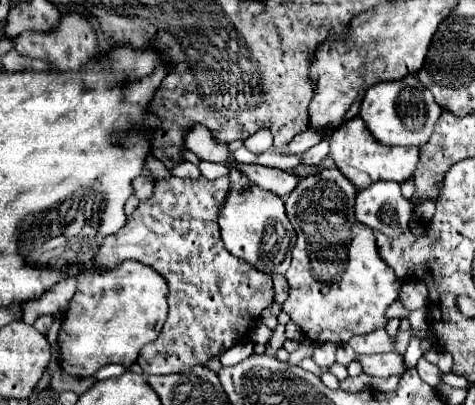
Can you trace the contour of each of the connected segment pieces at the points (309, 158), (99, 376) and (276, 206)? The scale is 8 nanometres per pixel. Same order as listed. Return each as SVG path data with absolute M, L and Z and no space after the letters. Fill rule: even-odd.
M322 139L322 143L310 147L310 151L304 151L302 161L306 165L318 165L318 163L324 161L324 157L328 155L328 151L330 151L330 141L328 139Z
M108 364L99 369L93 377L98 380L104 380L109 377L117 377L125 373L126 368L120 364Z
M232 169L228 173L228 179L230 179L230 193L218 217L226 249L234 257L248 261L262 273L268 275L286 273L292 261L292 247L296 241L296 233L284 213L284 201L278 195L264 191L262 187L248 181L240 171Z

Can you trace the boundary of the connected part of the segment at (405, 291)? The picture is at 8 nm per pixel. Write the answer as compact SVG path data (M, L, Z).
M408 279L408 281L404 281L402 283L402 291L400 291L400 301L410 311L426 307L428 305L426 285L422 285L420 279Z

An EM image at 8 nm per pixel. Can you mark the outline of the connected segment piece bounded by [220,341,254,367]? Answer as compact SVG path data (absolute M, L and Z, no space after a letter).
M244 341L244 343L238 343L238 345L234 345L232 349L224 351L224 353L220 355L220 361L222 361L222 365L226 367L226 365L240 363L242 359L248 359L252 353L254 353L252 343L250 343L250 341Z

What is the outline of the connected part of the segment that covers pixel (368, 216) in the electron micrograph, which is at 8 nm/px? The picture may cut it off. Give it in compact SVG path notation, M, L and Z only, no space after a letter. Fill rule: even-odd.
M378 181L358 191L356 219L388 237L404 235L412 213L414 205L402 197L398 183Z

